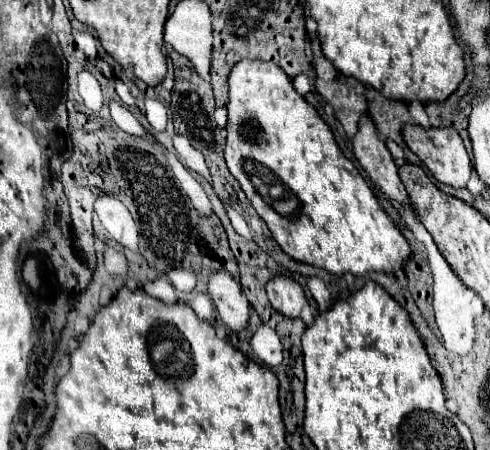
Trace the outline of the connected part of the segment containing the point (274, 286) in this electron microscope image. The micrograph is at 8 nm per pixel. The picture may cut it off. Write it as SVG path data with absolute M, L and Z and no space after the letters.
M275 276L267 282L267 296L269 302L277 312L289 318L297 318L307 304L305 290L301 284L289 276Z

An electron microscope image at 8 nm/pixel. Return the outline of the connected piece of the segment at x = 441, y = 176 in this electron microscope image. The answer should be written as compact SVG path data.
M407 124L403 128L403 138L407 146L423 160L423 164L433 172L433 176L439 182L449 184L453 188L467 188L469 176L473 172L473 164L461 136L453 128L423 128L417 124Z

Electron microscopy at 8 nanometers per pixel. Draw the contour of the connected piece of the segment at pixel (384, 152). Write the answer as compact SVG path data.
M361 118L359 132L351 140L353 154L367 172L367 176L375 182L375 186L389 198L391 202L397 202L401 206L411 208L409 194L397 174L397 166L385 146L385 142L379 138L375 124L371 118Z

